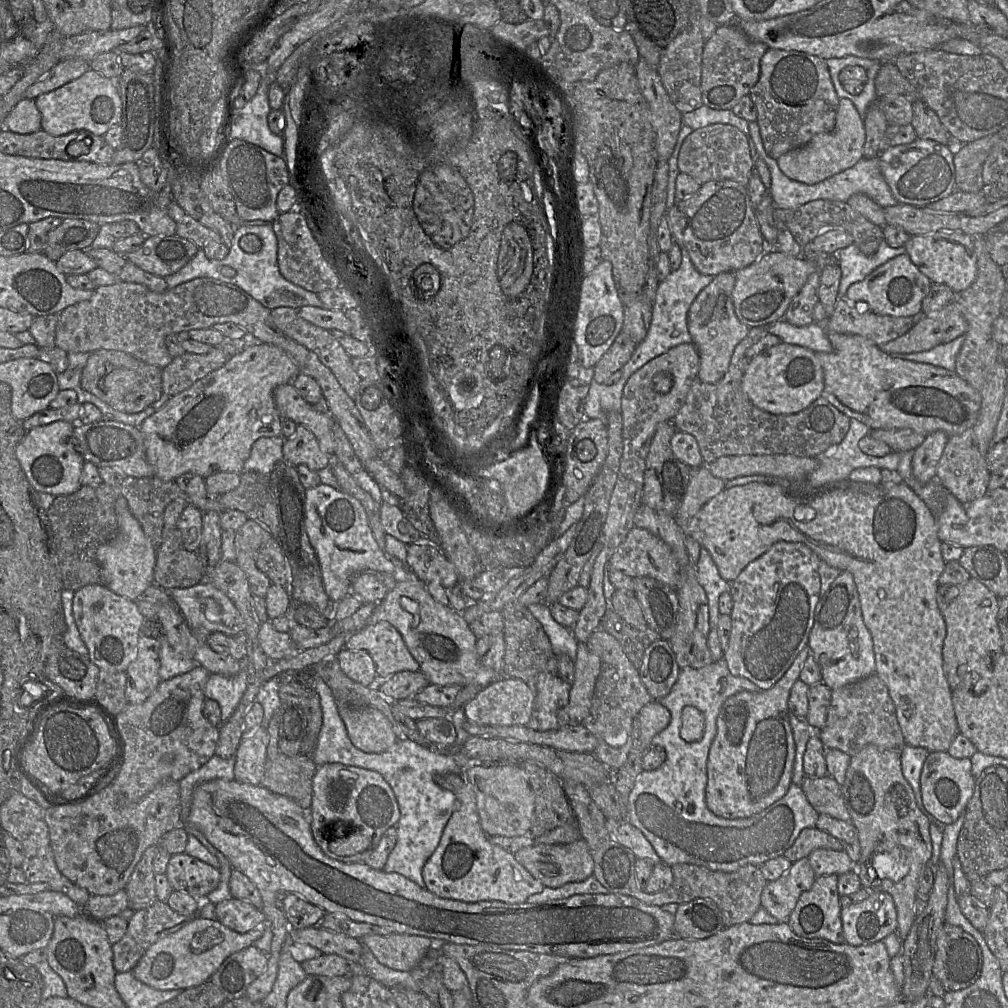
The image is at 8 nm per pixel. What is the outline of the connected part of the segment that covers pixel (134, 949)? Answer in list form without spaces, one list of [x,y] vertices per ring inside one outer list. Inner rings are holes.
[[[155,901],[147,908],[136,910],[128,920],[127,931],[123,938],[112,945],[113,965],[117,972],[132,971],[147,949],[155,942],[184,927],[195,916],[185,916],[174,911],[166,902]]]

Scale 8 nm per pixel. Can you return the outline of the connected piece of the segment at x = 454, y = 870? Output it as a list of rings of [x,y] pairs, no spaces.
[[[465,770],[462,774],[463,784],[459,787],[448,785],[444,783],[443,778],[438,778],[438,783],[443,788],[454,793],[457,802],[456,810],[451,815],[443,830],[439,845],[423,866],[422,876],[425,882],[425,888],[438,897],[468,903],[490,900],[502,901],[509,904],[526,903],[529,896],[542,892],[545,886],[535,879],[515,859],[514,854],[490,841],[488,835],[480,825],[475,792],[465,777]]]

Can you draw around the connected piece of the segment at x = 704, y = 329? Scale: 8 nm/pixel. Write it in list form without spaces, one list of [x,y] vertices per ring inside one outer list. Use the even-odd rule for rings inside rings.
[[[735,272],[714,276],[711,283],[699,292],[688,311],[688,331],[700,359],[697,376],[705,383],[716,383],[724,376],[736,345],[748,335],[750,329],[739,321],[735,313],[732,299],[735,281]]]

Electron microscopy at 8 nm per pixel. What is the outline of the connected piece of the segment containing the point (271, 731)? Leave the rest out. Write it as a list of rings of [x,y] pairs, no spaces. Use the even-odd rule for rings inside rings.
[[[277,711],[266,728],[269,741],[261,786],[273,793],[293,799],[303,809],[310,809],[313,777],[318,766],[309,754],[287,756],[280,751]]]

